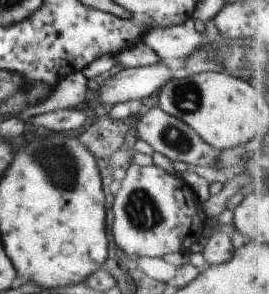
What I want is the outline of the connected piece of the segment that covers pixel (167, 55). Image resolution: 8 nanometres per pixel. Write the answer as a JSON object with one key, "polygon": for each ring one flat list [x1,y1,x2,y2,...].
{"polygon":[[192,18,167,27,150,27,140,35,140,41,149,46,159,59,186,58,195,48,207,44,193,28]]}

